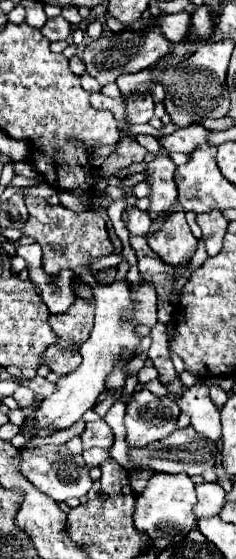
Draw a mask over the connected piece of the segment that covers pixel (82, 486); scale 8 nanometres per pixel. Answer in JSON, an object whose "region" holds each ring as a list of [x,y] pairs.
{"region":[[[47,446],[47,452],[43,450],[43,454],[31,450],[31,448],[23,448],[19,450],[19,472],[23,472],[23,476],[41,492],[45,492],[47,496],[55,498],[57,502],[65,502],[71,496],[85,496],[91,488],[91,476],[89,476],[89,468],[83,460],[83,456],[75,456],[67,450],[67,446]]]}

